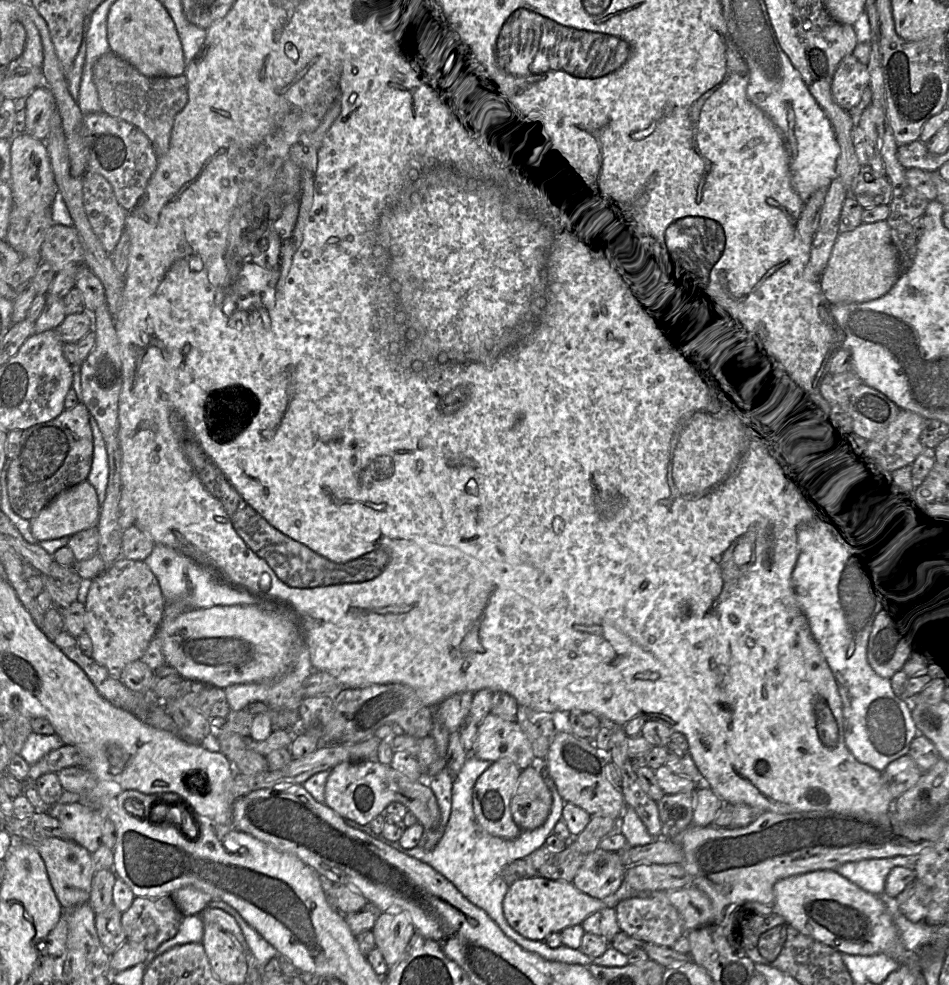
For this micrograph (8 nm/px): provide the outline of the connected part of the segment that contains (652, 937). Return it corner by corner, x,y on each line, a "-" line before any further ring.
653,891
648,897
622,900
614,909
620,930
644,943
671,948
677,939
686,934
681,917
665,896
665,891

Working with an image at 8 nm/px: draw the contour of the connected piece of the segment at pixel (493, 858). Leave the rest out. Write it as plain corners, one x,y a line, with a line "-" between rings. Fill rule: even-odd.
472,754
468,756
461,771
453,779
451,814
441,839
432,850
427,851
418,846
412,849
404,849
398,842
389,841
385,839
383,835
373,833
369,826
360,825
349,819
343,819
344,823
402,854
431,866
434,870
452,882
467,900
484,910
490,918
497,923
504,934
523,949
536,953
548,961
579,964
585,967
588,967
591,963
604,967
623,967
627,965
627,956
611,946
608,946
607,950
601,956
591,958
583,954
579,949
572,949
563,945
558,948
550,948
544,941
527,939
509,926
503,913
503,899
509,885
503,879
502,871
506,865
515,860
524,859
535,850
544,846
546,838
553,833
555,825
562,818
565,801
558,793
555,784
553,784
549,774
547,774
545,770
546,761
535,757
533,767
541,773
552,794
552,806
547,820
537,829
522,830
515,839
508,840
488,834
476,822
473,812
472,791
477,779
492,763
493,762
481,760

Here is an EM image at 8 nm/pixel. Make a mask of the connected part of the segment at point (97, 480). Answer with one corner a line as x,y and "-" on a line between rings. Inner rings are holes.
91,415
89,420
93,435
93,459
86,481
94,487
101,507
106,498
108,484
108,456
105,441
96,420

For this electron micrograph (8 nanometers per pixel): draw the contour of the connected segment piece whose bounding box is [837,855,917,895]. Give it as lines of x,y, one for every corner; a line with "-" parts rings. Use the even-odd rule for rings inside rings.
893,856
847,862
837,872
859,886
878,895
885,893
885,883
890,871
896,866
913,867
917,856

